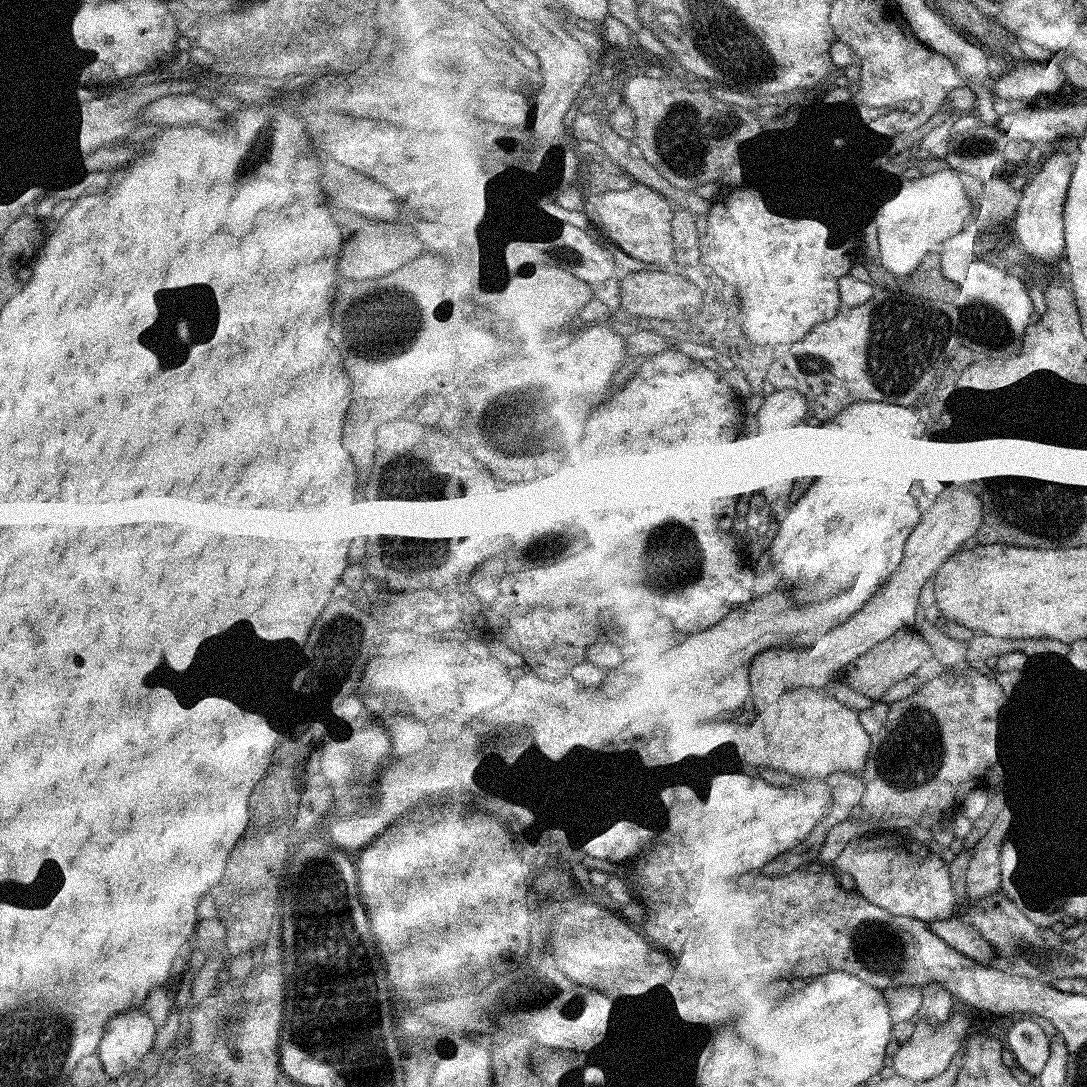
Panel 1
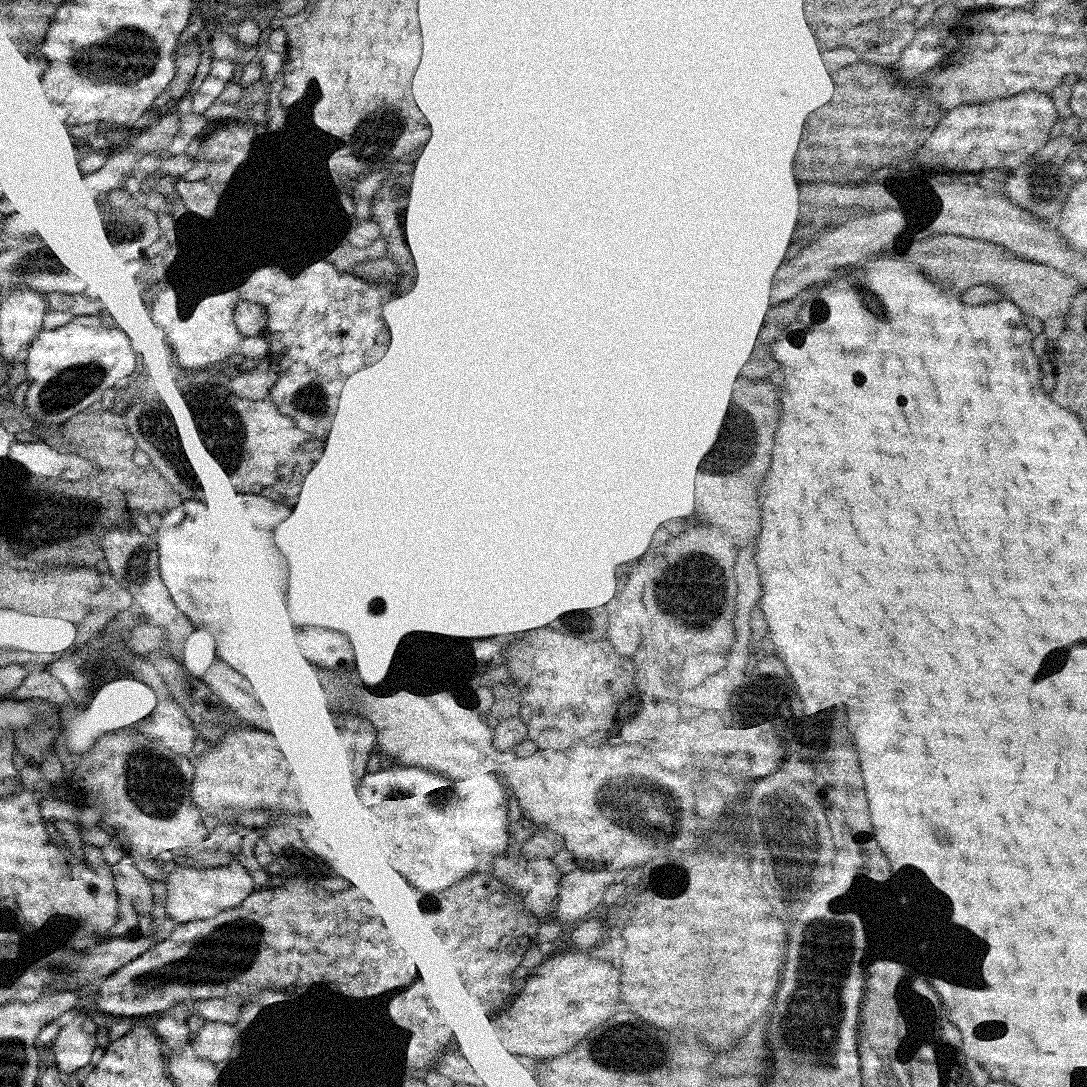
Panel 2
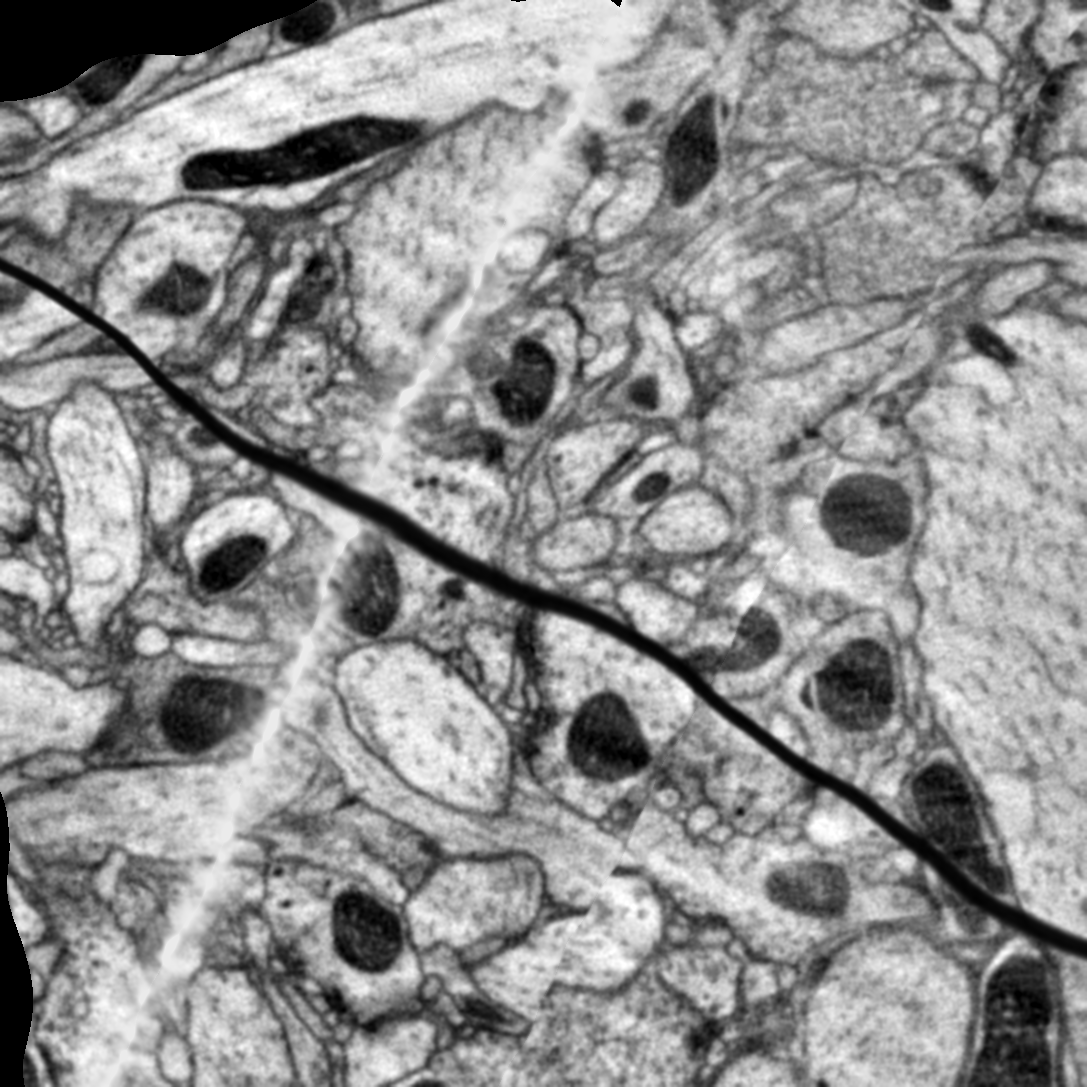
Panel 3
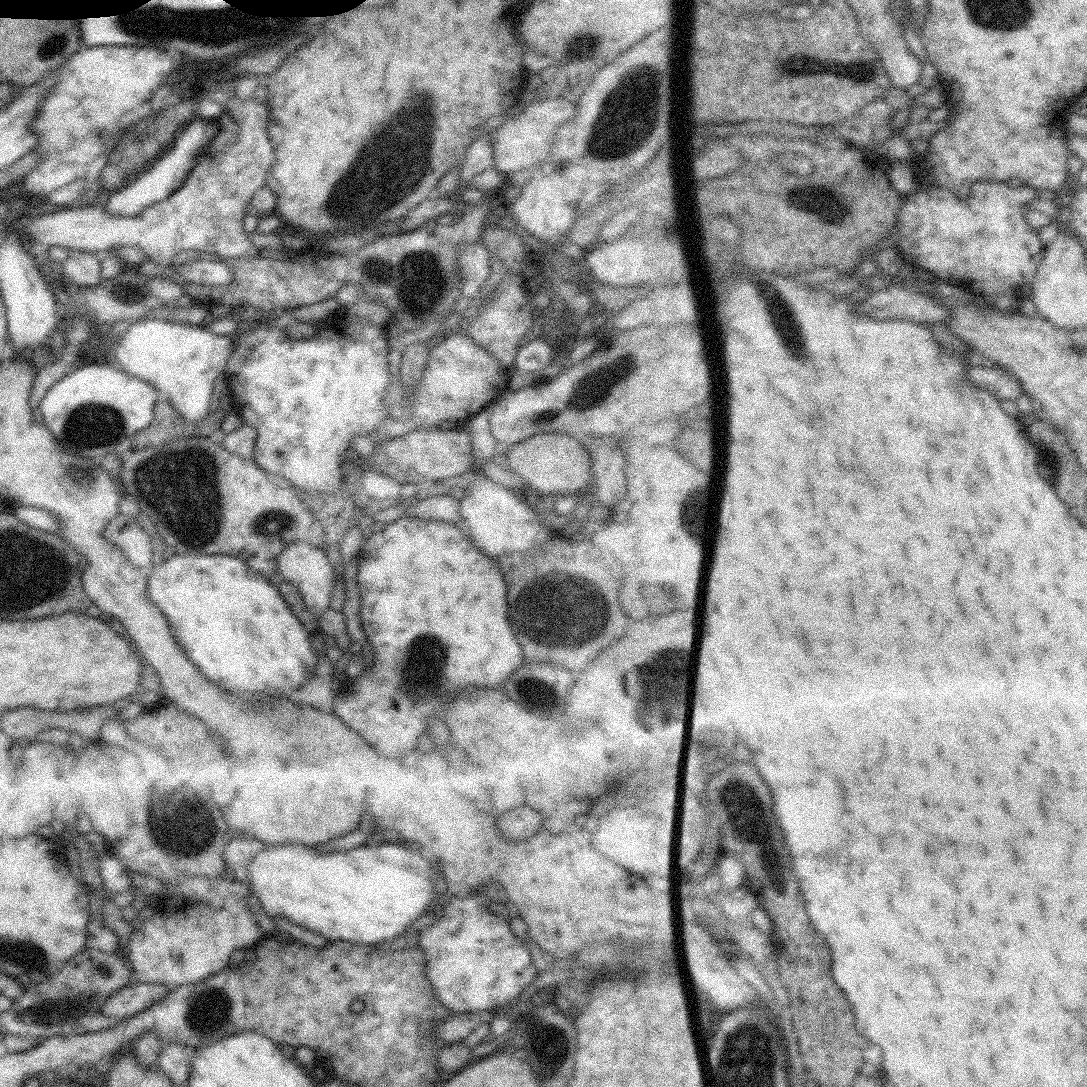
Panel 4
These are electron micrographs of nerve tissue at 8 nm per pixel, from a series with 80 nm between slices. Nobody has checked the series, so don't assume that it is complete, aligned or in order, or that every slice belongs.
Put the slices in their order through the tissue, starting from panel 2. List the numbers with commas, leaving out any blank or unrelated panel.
2, 3, 1, 4

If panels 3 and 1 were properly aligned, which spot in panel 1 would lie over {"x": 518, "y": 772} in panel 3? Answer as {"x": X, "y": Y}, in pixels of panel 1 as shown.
{"x": 760, "y": 582}

